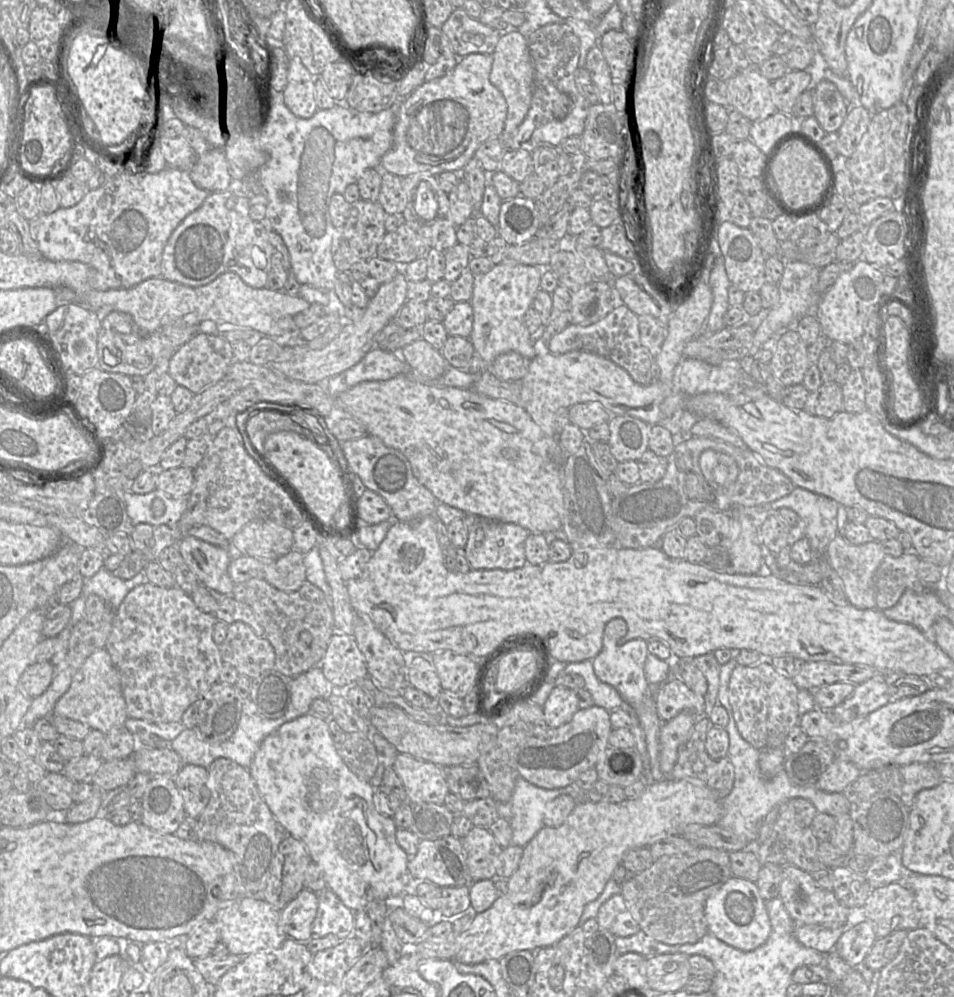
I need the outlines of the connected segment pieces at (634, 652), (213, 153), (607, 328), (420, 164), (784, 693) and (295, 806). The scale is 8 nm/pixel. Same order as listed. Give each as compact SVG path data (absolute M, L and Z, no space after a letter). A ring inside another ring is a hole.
M633 639L622 645L616 646L615 648L602 649L601 652L592 659L593 669L597 678L615 688L622 696L625 703L631 706L635 712L637 710L637 706L639 706L646 695L650 693L650 689L652 687L657 687L650 686L645 676L644 664L649 654L647 641L643 639Z
M210 149L199 156L189 176L197 187L208 193L232 189L233 179L222 149Z
M625 305L615 308L605 318L594 324L587 326L569 324L548 340L545 350L552 354L585 351L603 356L622 367L635 382L642 385L648 385L658 379L656 356L653 356L641 343L639 316Z
M491 54L466 55L458 60L450 73L431 81L424 81L402 99L398 104L392 146L383 155L379 168L401 178L416 173L460 173L473 159L482 143L488 139L498 139L505 126L507 103L500 90L490 81L492 61Z
M736 660L721 665L718 704L733 718L736 729L744 740L757 749L783 747L792 728L799 725L801 716L814 708L813 691L799 688L792 679L776 669L772 664L739 666Z
M305 714L294 720L285 722L275 732L267 736L260 744L250 768L248 769L256 782L257 788L268 805L276 820L285 828L289 835L300 840L306 847L313 863L318 865L325 876L327 888L333 891L341 902L352 911L365 910L366 905L376 899L387 899L389 897L401 897L404 895L404 887L409 884L412 877L407 864L410 856L398 845L396 841L396 827L393 819L379 813L373 802L375 788L346 766L337 754L330 729L330 721L322 720L312 714Z

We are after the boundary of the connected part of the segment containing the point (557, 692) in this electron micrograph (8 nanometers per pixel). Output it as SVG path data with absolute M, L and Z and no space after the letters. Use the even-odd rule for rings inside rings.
M555 686L543 705L544 718L549 727L569 722L579 709L578 693L563 686Z

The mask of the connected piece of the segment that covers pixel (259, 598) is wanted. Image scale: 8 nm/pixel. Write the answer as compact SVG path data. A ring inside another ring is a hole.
M252 578L252 579L248 580L247 582L245 582L243 584L243 587L244 587L244 602L246 604L248 604L250 606L250 608L253 610L259 624L264 629L263 637L270 642L270 644L273 646L273 648L275 650L274 669L277 670L277 672L279 672L281 674L284 674L291 678L294 678L302 673L307 672L308 670L310 670L312 668L319 667L319 665L327 651L329 641L330 641L332 635L336 632L333 611L332 611L331 604L330 604L330 597L327 598L325 596L325 594L317 586L313 585L312 583L310 583L308 581L305 581L302 584L302 586L300 587L300 589L298 589L297 591L294 591L294 592L285 592L285 591L278 590L277 588L275 588L271 584L269 584L267 581L265 581L264 579L260 579L260 578ZM304 631L308 632L312 637L312 642L310 644L304 643L300 638L300 634Z

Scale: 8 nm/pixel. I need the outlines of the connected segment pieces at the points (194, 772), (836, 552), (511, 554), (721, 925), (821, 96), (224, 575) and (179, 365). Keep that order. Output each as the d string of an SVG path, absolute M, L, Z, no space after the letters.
M184 765L174 776L175 785L183 797L184 810L188 817L196 819L209 802L207 778L207 769L195 765Z
M841 535L833 539L825 550L825 558L843 582L848 604L863 610L879 610L876 607L875 574L886 557L882 543L872 541L862 545L852 545Z
M465 514L462 521L469 532L464 554L473 570L500 569L511 571L528 564L525 555L525 541L531 532L527 529L517 524L499 522L473 514Z
M732 877L705 903L705 917L709 933L741 951L752 951L762 946L771 934L771 923L766 901L755 882Z
M822 80L815 89L804 91L794 103L790 114L796 120L814 116L826 133L837 132L849 112L847 100L837 86Z
M190 535L181 537L176 546L200 584L212 592L230 595L234 583L228 576L231 551Z
M199 332L172 354L168 360L167 373L178 386L187 388L195 395L223 379L233 362L230 342L220 334Z

